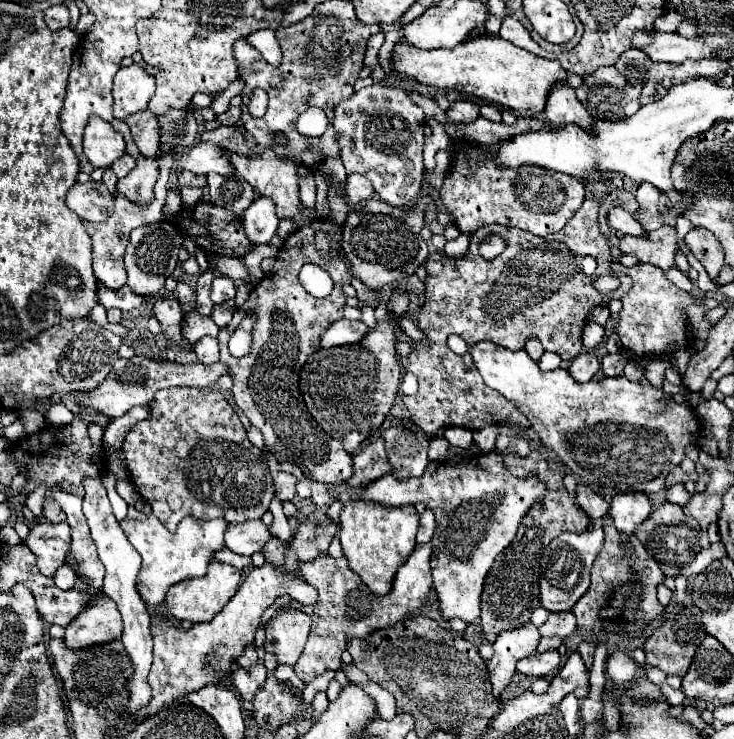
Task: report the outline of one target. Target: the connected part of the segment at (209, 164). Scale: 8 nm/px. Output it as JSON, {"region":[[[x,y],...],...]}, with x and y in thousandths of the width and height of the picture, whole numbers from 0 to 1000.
{"region":[[[271,192],[268,198],[263,198],[257,206],[247,208],[241,214],[241,230],[260,230],[263,235],[274,235],[282,238],[285,233],[296,233],[296,235],[315,235],[309,211],[304,206],[301,198],[293,198],[287,192]]]}

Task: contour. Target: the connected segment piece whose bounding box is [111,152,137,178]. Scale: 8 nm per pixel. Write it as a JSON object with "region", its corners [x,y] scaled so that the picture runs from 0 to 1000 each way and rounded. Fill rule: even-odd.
{"region":[[[170,206],[151,227],[157,230],[157,235],[159,235],[162,241],[168,241],[168,238],[173,238],[184,225],[187,225],[187,214],[181,214],[181,211],[176,211],[176,208]]]}

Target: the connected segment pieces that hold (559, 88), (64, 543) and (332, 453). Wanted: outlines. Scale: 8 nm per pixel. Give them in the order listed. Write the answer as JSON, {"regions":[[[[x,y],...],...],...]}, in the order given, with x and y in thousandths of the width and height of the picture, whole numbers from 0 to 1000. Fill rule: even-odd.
{"regions":[[[[756,111],[753,119],[748,122],[748,133],[745,133],[740,157],[751,171],[781,165],[781,168],[789,168],[792,173],[802,173],[802,168],[808,165],[797,143],[786,135],[783,122],[770,111]]],[[[91,706],[48,709],[34,736],[50,752],[50,766],[64,781],[72,781],[78,770],[89,763],[89,750],[97,739],[97,714]]],[[[448,241],[446,252],[448,252],[446,273],[451,281],[448,292],[413,303],[405,314],[399,314],[386,327],[377,349],[375,349],[372,365],[366,371],[361,371],[358,379],[342,392],[339,406],[320,419],[317,433],[307,444],[301,444],[296,460],[298,460],[298,471],[301,471],[301,490],[307,490],[312,495],[312,506],[320,517],[320,522],[315,528],[320,547],[328,549],[328,555],[339,566],[339,571],[356,582],[356,587],[361,590],[364,606],[369,606],[377,614],[380,625],[386,625],[386,622],[399,625],[416,641],[421,641],[426,650],[448,652],[448,655],[459,658],[459,655],[473,652],[481,644],[481,620],[467,606],[465,598],[459,598],[456,593],[443,587],[440,579],[426,568],[426,563],[421,563],[416,544],[410,541],[410,533],[405,528],[407,501],[416,493],[416,487],[429,474],[435,474],[432,460],[437,457],[443,444],[448,444],[448,438],[467,430],[467,417],[470,417],[473,401],[467,398],[465,387],[478,382],[478,368],[475,368],[473,352],[467,352],[467,346],[465,346],[465,314],[467,314],[467,303],[475,292],[475,273],[470,268],[470,246],[459,246],[456,241]],[[432,311],[446,311],[451,317],[451,333],[459,336],[456,341],[451,338],[451,346],[454,346],[451,357],[446,357],[429,336],[426,319]],[[418,355],[437,360],[454,376],[456,390],[448,401],[429,403],[407,384],[407,376],[405,376],[407,365]],[[337,422],[350,425],[347,449],[345,449],[345,474],[339,482],[320,484],[309,474],[309,460]]]]}

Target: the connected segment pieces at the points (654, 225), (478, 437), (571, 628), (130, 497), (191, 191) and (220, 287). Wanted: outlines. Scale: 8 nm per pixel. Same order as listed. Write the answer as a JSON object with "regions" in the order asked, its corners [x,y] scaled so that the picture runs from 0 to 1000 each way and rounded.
{"regions":[[[[871,249],[865,268],[871,273],[871,284],[865,290],[868,300],[881,311],[895,311],[901,309],[903,300],[903,290],[898,284],[898,257],[890,254],[890,249]]],[[[666,576],[666,579],[655,579],[655,582],[644,582],[644,595],[653,601],[655,612],[669,612],[677,595],[680,579],[677,576]]],[[[778,825],[762,828],[762,831],[748,831],[745,842],[734,850],[737,861],[775,861],[786,853],[786,836],[781,834]]],[[[168,647],[168,650],[159,650],[159,666],[162,666],[162,671],[173,679],[173,682],[184,682],[187,677],[189,677],[189,666],[187,666],[187,660],[173,650],[173,647]]],[[[249,254],[249,257],[247,257],[247,271],[249,271],[252,281],[268,279],[268,273],[274,271],[274,267],[275,267],[274,254]]],[[[296,373],[290,379],[290,390],[285,392],[285,401],[287,401],[290,411],[301,411],[301,409],[317,403],[320,401],[320,382],[309,373]]]]}

